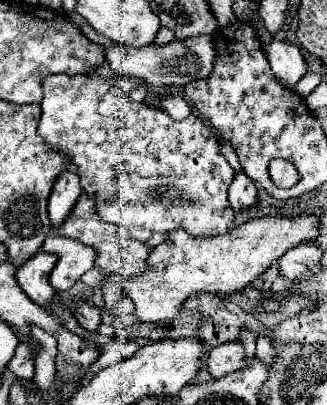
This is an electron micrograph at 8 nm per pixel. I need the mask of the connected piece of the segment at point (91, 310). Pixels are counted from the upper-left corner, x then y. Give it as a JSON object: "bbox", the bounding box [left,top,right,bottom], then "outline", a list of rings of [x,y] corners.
{"bbox":[74,301,102,331],"outline":[[[80,301],[78,309],[74,311],[74,317],[76,317],[76,321],[78,321],[86,331],[98,331],[98,325],[102,323],[102,321],[100,321],[100,309],[94,307],[94,305],[88,303],[88,301]]]}

